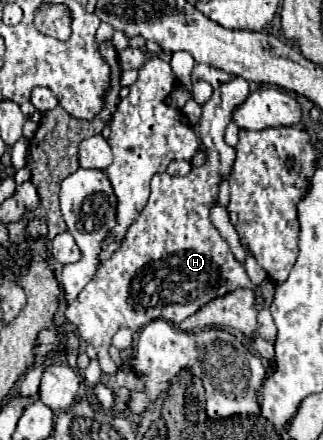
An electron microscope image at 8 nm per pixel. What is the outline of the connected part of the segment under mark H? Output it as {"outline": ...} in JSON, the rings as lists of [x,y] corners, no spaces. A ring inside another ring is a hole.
{"outline":[[[234,78],[232,82],[218,86],[214,90],[212,98],[202,106],[202,118],[198,122],[198,132],[206,148],[206,162],[200,168],[192,168],[190,174],[182,178],[172,178],[166,172],[156,174],[152,178],[152,192],[150,192],[148,204],[144,206],[140,216],[128,226],[128,232],[122,244],[108,260],[100,264],[100,270],[84,286],[78,298],[68,304],[66,320],[77,324],[78,334],[86,334],[86,342],[92,344],[95,350],[98,348],[98,362],[104,374],[118,372],[118,366],[108,356],[110,340],[118,332],[118,328],[128,326],[132,330],[138,330],[158,318],[172,324],[180,324],[184,318],[196,314],[214,298],[226,296],[234,292],[236,288],[248,288],[252,292],[258,290],[258,286],[248,278],[244,264],[234,258],[228,242],[220,236],[220,232],[210,222],[210,208],[214,202],[218,202],[220,182],[230,178],[232,166],[236,160],[236,150],[224,142],[224,130],[228,122],[232,120],[234,110],[248,98],[248,94],[250,94],[250,86],[244,78]]]}

